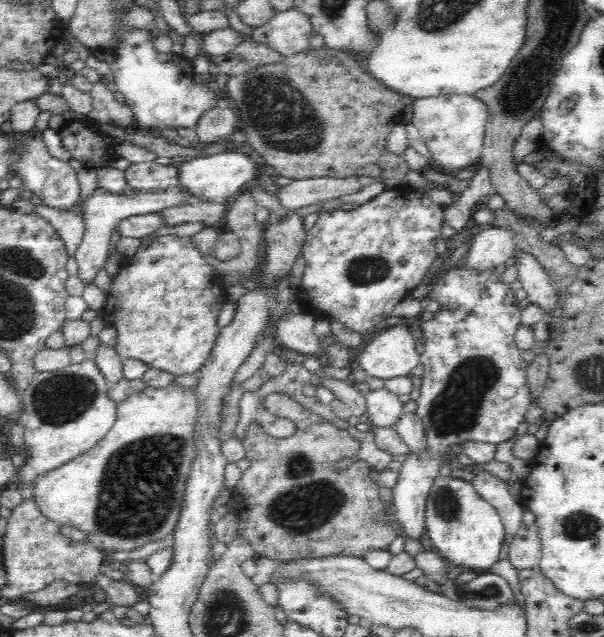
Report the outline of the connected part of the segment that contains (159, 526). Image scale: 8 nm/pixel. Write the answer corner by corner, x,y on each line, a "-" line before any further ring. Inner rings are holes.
176,383
162,390
147,387
140,396
132,396
118,404
117,419
104,438
58,468
40,474
32,482
32,501
48,521
59,527
74,527
88,534
91,541
104,552
129,553
143,544
164,539
175,530
182,508
184,486
196,454
196,416
195,389
185,390

